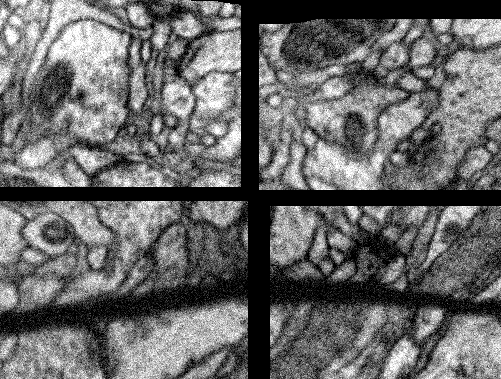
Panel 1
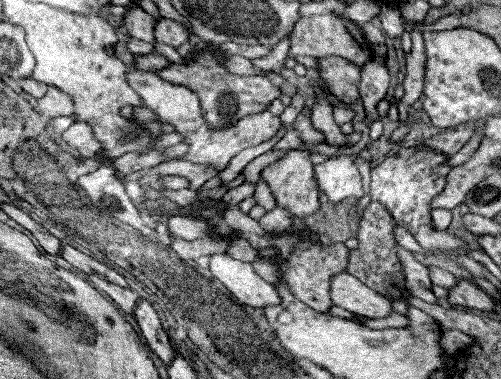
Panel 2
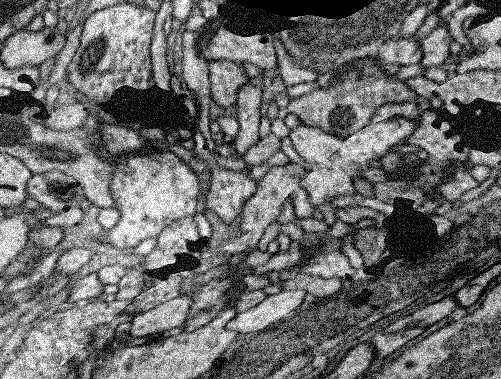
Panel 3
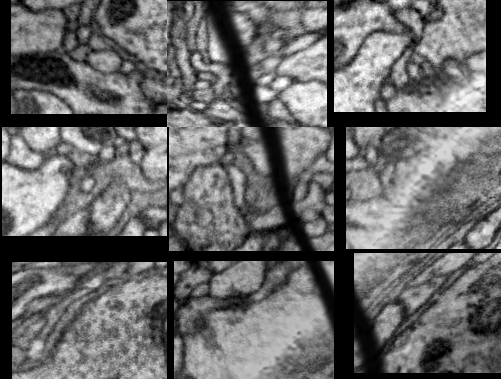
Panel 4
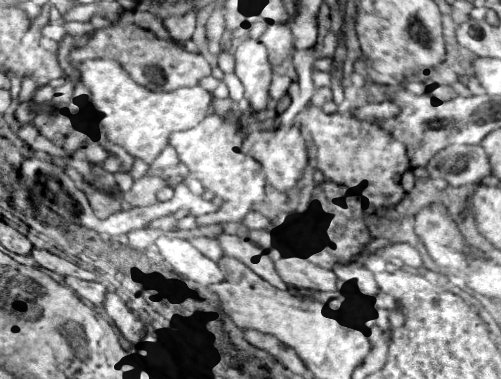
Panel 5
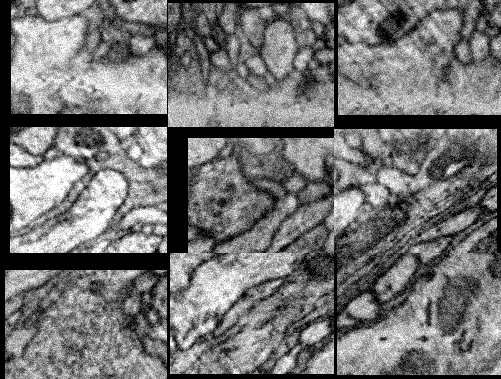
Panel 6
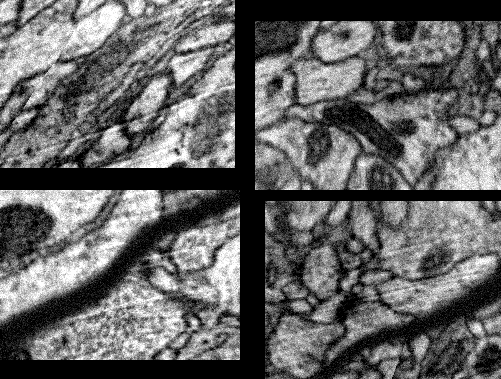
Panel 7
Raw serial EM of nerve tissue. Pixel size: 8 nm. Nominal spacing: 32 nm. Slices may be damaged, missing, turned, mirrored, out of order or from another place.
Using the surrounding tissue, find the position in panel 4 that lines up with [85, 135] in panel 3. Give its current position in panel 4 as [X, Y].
[120, 81]

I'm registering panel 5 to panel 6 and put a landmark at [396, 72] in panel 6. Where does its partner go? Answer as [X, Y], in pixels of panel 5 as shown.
[146, 116]

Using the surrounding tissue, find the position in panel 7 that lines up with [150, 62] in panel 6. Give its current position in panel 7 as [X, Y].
[421, 104]

